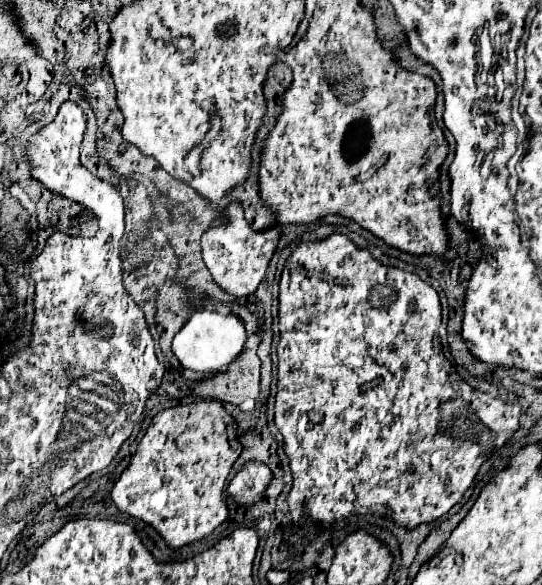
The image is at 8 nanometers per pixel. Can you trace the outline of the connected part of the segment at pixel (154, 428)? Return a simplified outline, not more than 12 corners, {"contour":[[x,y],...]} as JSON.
{"contour":[[219,401],[159,411],[111,491],[169,549],[229,517]]}

